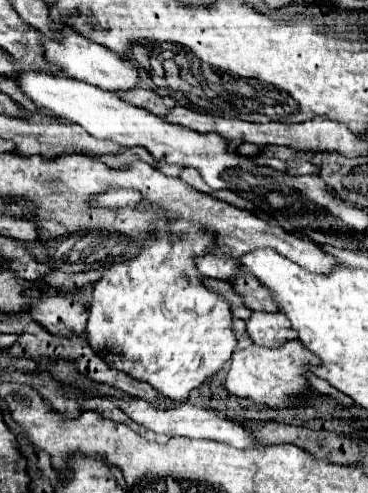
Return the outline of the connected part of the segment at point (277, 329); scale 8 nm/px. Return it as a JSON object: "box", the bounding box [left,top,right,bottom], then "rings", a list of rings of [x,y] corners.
{"box":[247,312,295,346],"rings":[[[251,312],[247,320],[247,334],[255,344],[279,346],[285,340],[295,340],[293,328],[283,312]]]}

